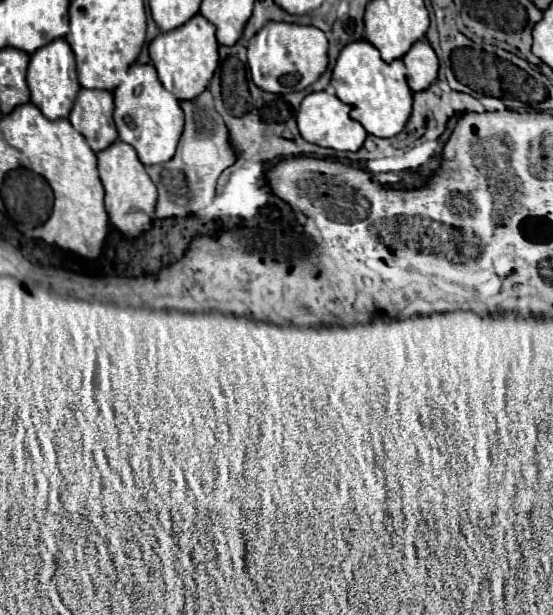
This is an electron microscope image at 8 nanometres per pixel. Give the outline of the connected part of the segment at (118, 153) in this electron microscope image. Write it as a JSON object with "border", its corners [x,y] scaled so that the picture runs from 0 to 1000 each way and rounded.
{"border":[[[212,228],[197,241],[183,244],[175,250],[175,260],[179,260],[179,286],[190,306],[190,338],[201,364],[230,387],[244,387],[255,377],[269,374],[284,332],[284,306],[273,296],[269,283],[262,280],[262,270],[248,257],[244,241]]]}

